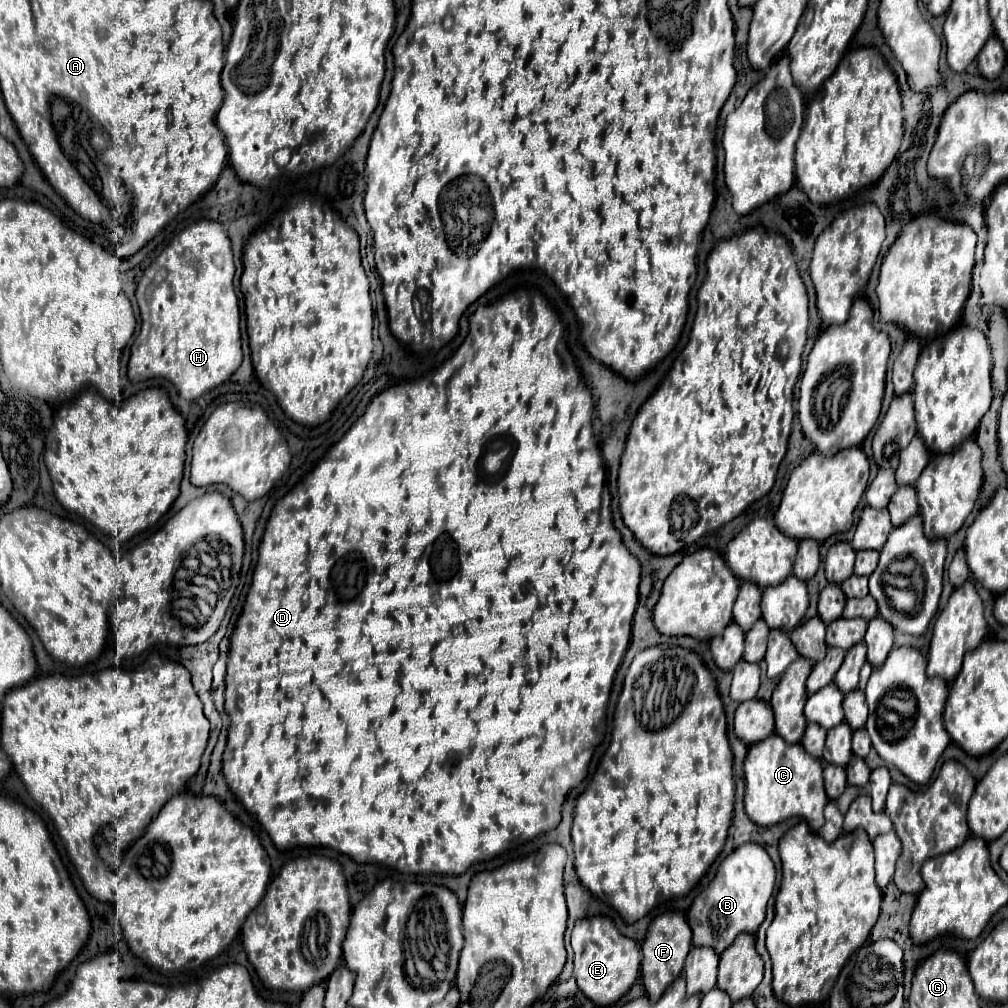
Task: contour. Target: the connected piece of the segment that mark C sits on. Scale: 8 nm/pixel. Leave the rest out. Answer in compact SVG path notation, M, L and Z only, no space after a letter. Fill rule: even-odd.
M779 735L767 737L757 745L749 747L745 759L745 813L755 825L769 827L789 817L801 817L807 821L813 833L823 827L823 809L827 795L821 777L823 763L813 759L801 743L785 743Z

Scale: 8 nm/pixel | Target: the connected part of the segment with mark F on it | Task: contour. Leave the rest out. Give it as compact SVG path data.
M667 911L651 923L651 927L647 931L647 937L641 945L641 953L643 953L641 975L643 975L643 985L645 985L645 993L647 993L649 1001L657 1003L659 997L665 993L665 989L681 975L685 957L687 957L691 947L693 947L691 929L689 929L689 923L685 921L683 913Z

